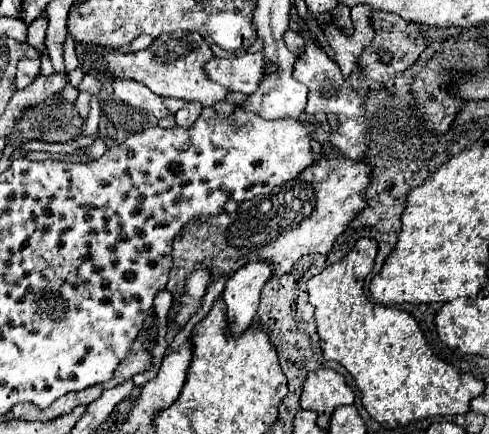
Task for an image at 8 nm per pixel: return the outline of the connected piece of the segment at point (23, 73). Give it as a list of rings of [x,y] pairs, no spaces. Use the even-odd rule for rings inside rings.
[[[20,60],[18,72],[16,72],[16,86],[22,90],[28,84],[34,82],[34,78],[40,74],[40,60]]]

